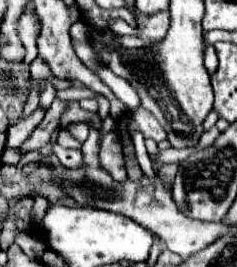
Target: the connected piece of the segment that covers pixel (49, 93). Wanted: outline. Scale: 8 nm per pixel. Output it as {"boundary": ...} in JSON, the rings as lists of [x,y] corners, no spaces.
{"boundary":[[[45,80],[45,90],[41,92],[41,100],[39,100],[39,104],[41,104],[45,110],[51,106],[51,102],[53,102],[53,98],[55,98],[55,92],[57,92],[57,88],[53,86],[53,82],[51,82],[51,80]]]}

